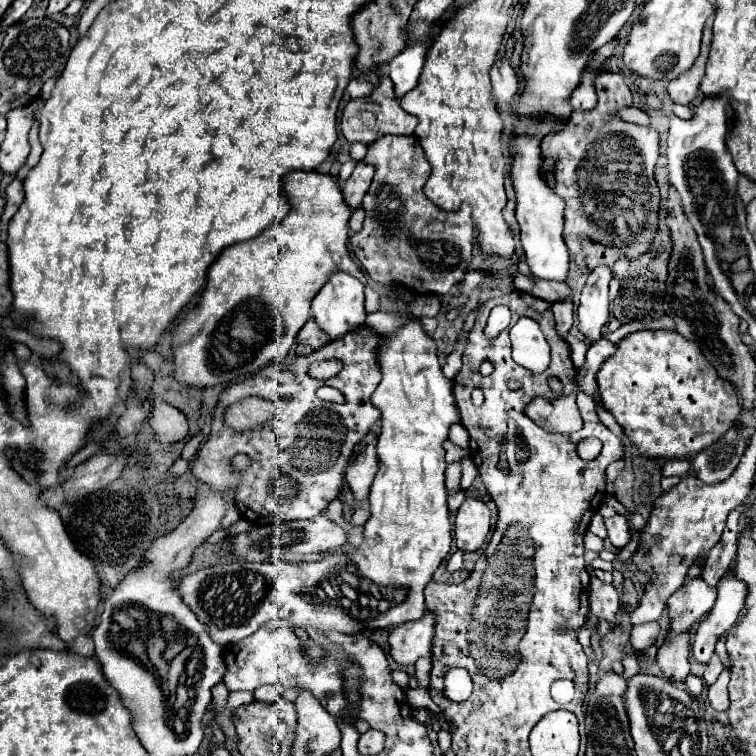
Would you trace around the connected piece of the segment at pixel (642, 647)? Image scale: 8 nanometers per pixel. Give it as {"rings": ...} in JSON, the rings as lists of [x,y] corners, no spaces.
{"rings":[[[656,621],[632,627],[632,631],[630,631],[630,645],[632,645],[634,653],[644,653],[652,645],[656,645],[656,639],[660,637],[660,633],[662,633],[662,629],[660,629],[660,625]]]}

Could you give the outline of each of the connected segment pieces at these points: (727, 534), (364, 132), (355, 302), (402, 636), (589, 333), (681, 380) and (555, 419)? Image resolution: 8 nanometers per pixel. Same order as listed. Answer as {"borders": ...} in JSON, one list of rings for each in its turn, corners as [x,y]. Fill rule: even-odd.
{"borders":[[[[738,509],[728,515],[726,531],[722,533],[722,539],[718,541],[718,547],[712,547],[708,553],[708,559],[702,569],[702,579],[706,579],[706,583],[710,583],[710,585],[716,585],[722,579],[722,575],[726,573],[726,569],[730,567],[730,563],[734,563],[734,559],[736,559],[740,517],[742,517],[742,513]]],[[[384,75],[380,85],[374,87],[372,95],[366,97],[366,99],[356,99],[356,101],[350,101],[344,111],[342,111],[342,121],[340,121],[340,127],[342,127],[342,133],[344,137],[354,143],[354,141],[360,141],[360,143],[374,143],[376,139],[380,139],[382,135],[412,135],[414,129],[418,125],[418,117],[406,113],[396,95],[394,95],[394,87],[392,87],[392,81]]],[[[338,271],[314,297],[312,315],[330,339],[346,335],[366,319],[364,285],[356,277]]],[[[428,611],[426,617],[416,623],[404,623],[400,627],[392,627],[388,635],[390,657],[402,667],[410,667],[420,657],[430,655],[434,625],[436,625],[434,613]]],[[[598,265],[590,271],[578,301],[578,329],[590,341],[598,341],[602,327],[608,323],[608,283],[612,269]]],[[[670,329],[660,331],[636,331],[626,335],[618,343],[618,353],[606,359],[604,367],[600,367],[598,375],[598,389],[604,407],[616,417],[618,425],[622,427],[624,435],[636,443],[642,455],[654,459],[680,459],[680,457],[694,457],[704,447],[712,445],[720,439],[732,421],[740,415],[738,397],[734,385],[722,379],[710,361],[698,351],[696,343],[690,343],[682,335]]],[[[574,393],[554,399],[532,399],[532,403],[526,405],[526,415],[530,415],[534,423],[546,427],[546,431],[572,433],[582,427],[582,417],[576,407]]]]}

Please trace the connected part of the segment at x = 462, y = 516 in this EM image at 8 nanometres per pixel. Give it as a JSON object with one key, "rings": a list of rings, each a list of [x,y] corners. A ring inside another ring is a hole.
{"rings":[[[466,497],[454,521],[456,547],[462,551],[478,551],[490,533],[490,509],[476,497]]]}

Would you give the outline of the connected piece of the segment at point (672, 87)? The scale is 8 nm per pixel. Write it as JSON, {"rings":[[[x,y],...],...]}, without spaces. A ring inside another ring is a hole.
{"rings":[[[704,27],[702,51],[700,51],[696,63],[694,63],[686,73],[682,73],[678,79],[670,81],[668,93],[670,93],[670,97],[672,97],[674,103],[688,105],[688,103],[696,97],[696,93],[698,93],[698,83],[700,83],[702,77],[704,77],[704,65],[706,65],[708,51],[710,51],[710,39],[712,39],[712,27]]]}

